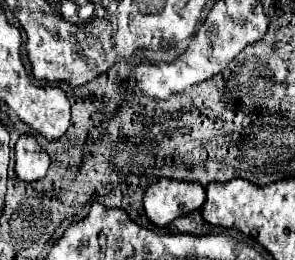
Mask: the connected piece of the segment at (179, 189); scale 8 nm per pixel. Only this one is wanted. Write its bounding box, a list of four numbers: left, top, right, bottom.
[144,179,206,227]

